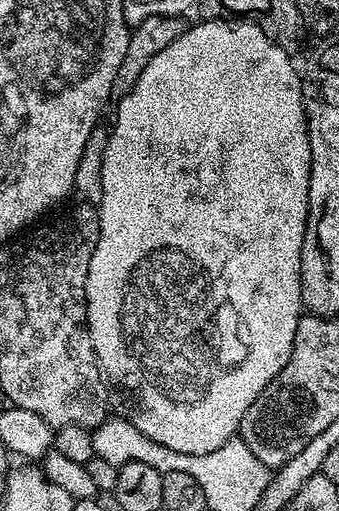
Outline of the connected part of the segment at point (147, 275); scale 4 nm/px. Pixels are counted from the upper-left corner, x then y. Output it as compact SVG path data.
M214 18L214 19L212 19L212 20L201 20L201 23L199 23L199 24L198 24L198 26L193 26L193 25L190 25L190 26L189 26L189 27L188 27L188 28L187 28L187 29L185 29L185 31L184 31L184 32L183 32L183 33L182 33L182 35L181 35L181 36L179 36L179 37L178 37L178 38L177 38L177 39L175 39L175 40L171 40L171 44L169 44L169 45L168 45L168 46L167 46L167 48L163 48L163 50L162 50L162 51L161 51L161 52L159 52L159 54L158 54L158 55L156 55L156 56L155 56L155 57L154 57L154 59L153 59L153 60L151 60L151 62L150 62L150 63L149 63L149 64L147 64L147 68L145 68L145 69L143 69L143 76L139 76L139 80L135 80L135 88L131 88L131 92L127 92L127 93L126 93L126 94L124 94L124 96L123 96L123 97L122 97L122 98L119 98L119 99L116 99L116 102L115 102L115 105L117 105L117 115L115 115L115 116L114 116L114 118L113 118L113 126L112 126L112 125L111 125L111 133L110 133L110 135L109 135L109 143L108 143L108 144L107 144L107 148L106 148L106 149L105 149L105 155L104 155L104 156L103 156L103 196L102 196L102 197L101 197L101 201L100 201L100 203L99 203L99 213L100 213L100 215L101 215L101 219L100 219L100 220L99 220L99 244L95 244L95 252L94 252L94 253L93 253L93 255L92 255L92 256L91 256L91 264L90 264L90 265L89 265L89 267L88 267L88 268L87 268L87 284L86 284L86 285L85 285L85 316L86 316L86 318L88 318L88 320L89 320L89 335L90 335L90 336L91 336L91 340L92 340L92 341L93 341L93 347L94 347L94 348L95 348L95 352L96 352L96 353L97 353L97 362L98 362L98 363L99 363L99 364L100 364L100 365L101 365L101 372L102 372L102 375L103 375L103 378L104 378L104 381L105 381L105 382L106 382L106 383L108 383L108 385L109 385L109 386L110 386L110 387L111 387L111 406L112 406L112 409L113 409L113 410L114 410L114 411L116 411L116 413L117 413L117 414L118 414L118 415L120 415L120 417L122 417L122 418L125 418L125 419L127 419L127 420L128 420L128 421L130 421L130 422L131 422L131 424L133 424L133 425L134 425L134 426L135 426L135 428L139 428L139 431L141 431L141 432L143 432L143 434L144 434L144 435L145 435L145 436L147 436L147 437L149 437L149 438L150 438L150 439L151 439L151 440L155 440L155 442L156 442L156 443L158 443L158 444L161 444L161 445L162 445L162 446L163 446L163 447L165 447L165 448L171 448L171 449L174 449L174 450L175 450L175 452L181 452L181 453L195 453L195 454L199 454L199 453L209 453L209 452L213 452L213 451L214 451L214 450L215 450L215 449L217 449L217 448L219 448L219 447L220 447L220 446L221 446L221 445L225 445L225 444L227 444L227 442L228 442L228 440L229 440L229 438L232 438L232 437L234 437L234 435L236 435L236 434L237 434L237 433L238 433L238 431L240 431L240 429L241 429L241 421L242 421L242 420L243 420L243 416L244 416L244 415L245 415L245 413L246 413L246 412L247 412L247 408L251 408L251 404L255 404L255 400L256 400L256 399L257 399L257 397L258 397L258 396L259 396L259 392L263 392L263 388L267 388L267 384L271 384L271 380L275 380L275 376L279 376L279 372L283 372L283 364L287 364L287 360L288 360L288 359L289 359L289 357L290 357L290 356L291 356L291 348L292 348L292 347L293 347L293 345L294 345L294 344L295 344L295 328L296 328L296 327L297 327L297 325L298 325L298 324L299 324L299 320L300 320L300 319L301 319L301 316L302 316L302 313L303 313L303 303L302 303L302 301L301 301L301 249L302 249L302 248L303 248L303 240L304 240L304 239L305 239L305 225L306 225L306 224L307 224L307 220L308 220L308 219L309 219L309 169L310 169L310 168L311 168L311 144L310 144L310 143L309 143L309 125L307 125L307 123L306 123L306 122L305 122L305 99L304 99L304 98L303 98L303 96L302 96L302 95L301 95L301 83L302 83L302 81L303 81L303 78L302 78L302 75L301 75L301 74L300 74L300 73L299 73L299 70L298 70L298 67L297 67L297 70L296 70L296 68L295 68L295 67L293 67L293 62L292 62L292 60L291 60L291 59L289 59L289 54L290 54L290 51L289 51L289 50L288 50L288 49L286 49L286 47L283 47L283 46L281 46L281 45L280 45L280 44L279 44L279 43L277 43L277 42L272 42L272 40L270 40L270 39L269 39L269 38L268 38L268 36L267 36L267 35L266 35L266 34L265 34L265 33L263 33L263 31L262 31L262 30L261 30L261 29L259 29L259 28L258 28L258 26L256 26L256 25L255 25L255 24L254 24L254 22L246 22L246 21L244 21L244 20L226 20L226 19L223 19L223 18Z

